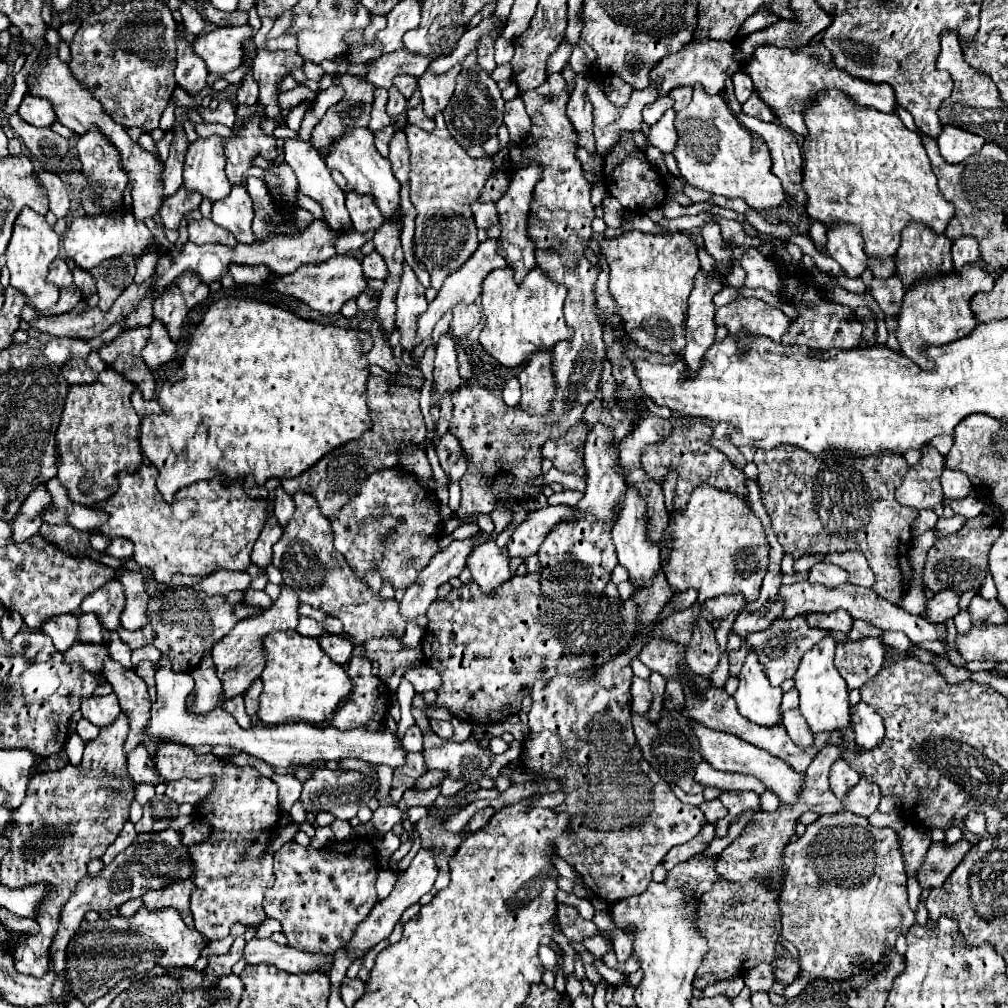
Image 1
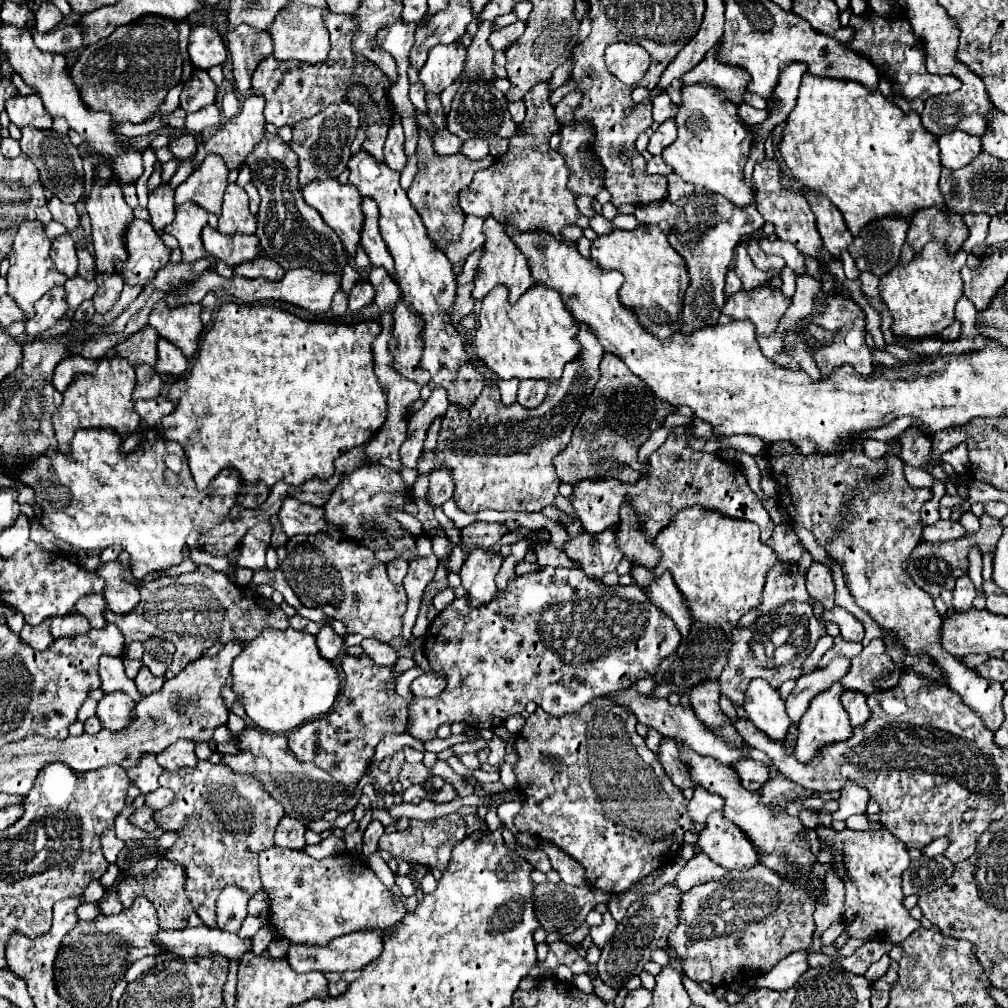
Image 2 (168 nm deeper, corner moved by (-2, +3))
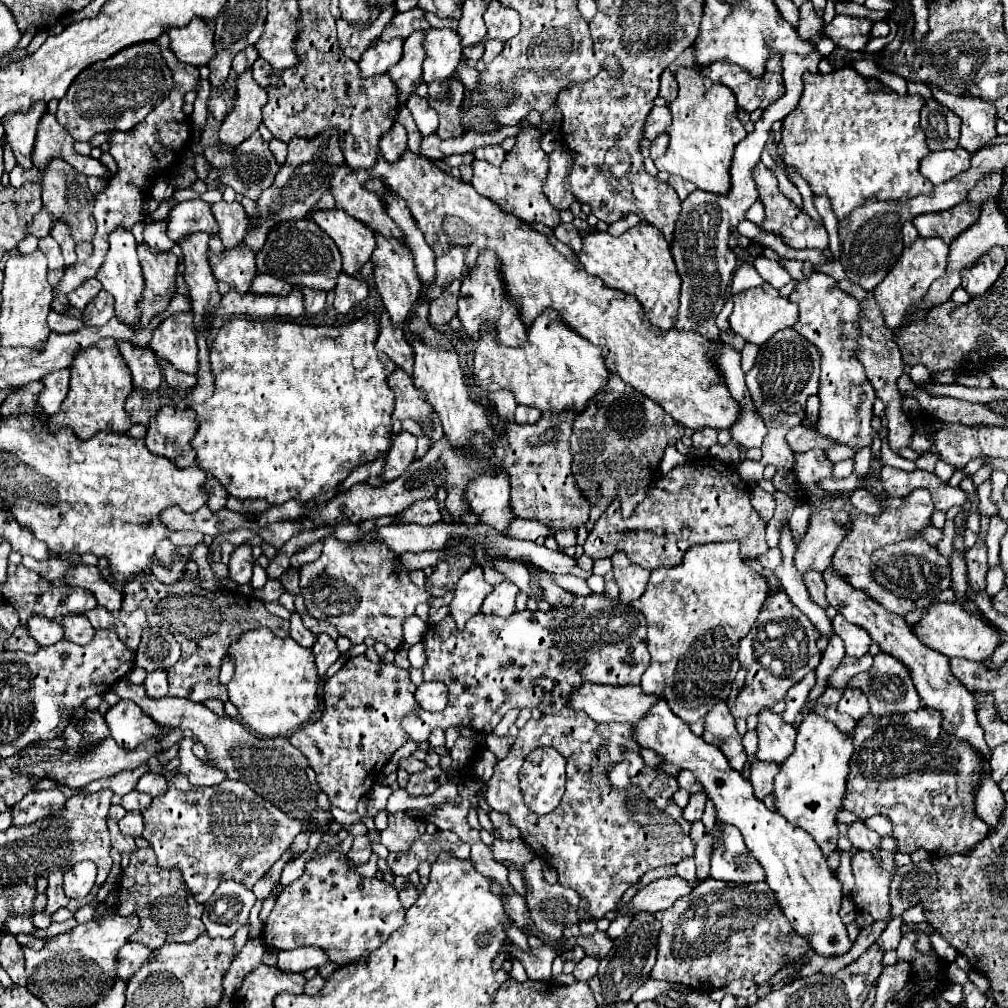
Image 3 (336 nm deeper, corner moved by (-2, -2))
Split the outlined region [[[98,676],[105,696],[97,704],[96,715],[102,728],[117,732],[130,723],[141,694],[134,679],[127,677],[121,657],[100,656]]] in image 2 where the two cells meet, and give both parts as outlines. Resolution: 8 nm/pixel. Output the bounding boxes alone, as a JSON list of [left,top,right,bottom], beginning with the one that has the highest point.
[[98,656,141,700],[96,692,136,732]]

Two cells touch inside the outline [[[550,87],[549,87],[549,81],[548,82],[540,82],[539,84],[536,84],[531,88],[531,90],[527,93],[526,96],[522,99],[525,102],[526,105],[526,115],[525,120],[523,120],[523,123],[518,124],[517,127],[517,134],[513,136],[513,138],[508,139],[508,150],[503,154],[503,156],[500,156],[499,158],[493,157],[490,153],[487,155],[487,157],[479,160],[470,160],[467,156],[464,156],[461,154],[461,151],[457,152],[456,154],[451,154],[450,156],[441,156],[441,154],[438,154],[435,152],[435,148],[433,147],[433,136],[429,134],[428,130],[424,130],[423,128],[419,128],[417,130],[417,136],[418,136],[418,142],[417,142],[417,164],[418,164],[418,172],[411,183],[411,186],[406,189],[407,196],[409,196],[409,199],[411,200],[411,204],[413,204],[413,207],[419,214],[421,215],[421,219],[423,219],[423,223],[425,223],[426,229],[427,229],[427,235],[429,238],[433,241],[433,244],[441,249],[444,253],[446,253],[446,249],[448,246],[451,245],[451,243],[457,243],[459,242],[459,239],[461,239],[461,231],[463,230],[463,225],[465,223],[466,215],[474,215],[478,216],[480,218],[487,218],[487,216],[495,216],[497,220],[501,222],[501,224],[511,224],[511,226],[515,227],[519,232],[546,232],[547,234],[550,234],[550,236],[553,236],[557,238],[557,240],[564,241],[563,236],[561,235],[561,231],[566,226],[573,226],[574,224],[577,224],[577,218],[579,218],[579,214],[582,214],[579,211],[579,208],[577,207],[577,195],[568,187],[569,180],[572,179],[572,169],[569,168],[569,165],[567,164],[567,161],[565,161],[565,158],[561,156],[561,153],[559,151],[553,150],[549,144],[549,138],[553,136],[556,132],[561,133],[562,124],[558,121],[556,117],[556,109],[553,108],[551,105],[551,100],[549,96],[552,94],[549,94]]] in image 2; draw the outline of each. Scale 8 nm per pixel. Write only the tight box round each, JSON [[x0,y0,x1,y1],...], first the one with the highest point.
[[459,82,579,241],[406,127,496,253]]

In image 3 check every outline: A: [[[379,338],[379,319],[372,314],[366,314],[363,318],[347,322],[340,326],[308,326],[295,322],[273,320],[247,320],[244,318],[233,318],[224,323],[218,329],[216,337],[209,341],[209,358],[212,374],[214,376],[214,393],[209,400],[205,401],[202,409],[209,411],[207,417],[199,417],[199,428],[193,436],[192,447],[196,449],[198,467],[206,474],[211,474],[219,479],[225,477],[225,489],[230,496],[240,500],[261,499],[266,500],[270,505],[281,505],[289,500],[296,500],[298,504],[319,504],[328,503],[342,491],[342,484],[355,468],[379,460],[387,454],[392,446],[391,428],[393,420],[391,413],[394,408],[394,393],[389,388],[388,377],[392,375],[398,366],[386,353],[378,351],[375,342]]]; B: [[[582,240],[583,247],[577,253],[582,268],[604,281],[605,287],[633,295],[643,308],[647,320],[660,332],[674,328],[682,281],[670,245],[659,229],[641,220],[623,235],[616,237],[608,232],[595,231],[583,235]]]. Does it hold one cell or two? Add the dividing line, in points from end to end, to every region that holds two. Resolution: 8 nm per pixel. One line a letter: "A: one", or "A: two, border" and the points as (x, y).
A: one
B: one

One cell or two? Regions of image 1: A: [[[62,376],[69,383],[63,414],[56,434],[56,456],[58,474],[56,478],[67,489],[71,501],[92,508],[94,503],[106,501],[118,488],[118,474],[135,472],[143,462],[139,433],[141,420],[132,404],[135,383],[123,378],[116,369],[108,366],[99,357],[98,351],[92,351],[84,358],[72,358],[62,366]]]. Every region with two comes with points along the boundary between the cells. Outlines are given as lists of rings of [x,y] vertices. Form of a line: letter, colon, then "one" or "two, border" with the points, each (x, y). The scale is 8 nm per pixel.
A: two, border (108, 366), (92, 382), (72, 384), (70, 386)

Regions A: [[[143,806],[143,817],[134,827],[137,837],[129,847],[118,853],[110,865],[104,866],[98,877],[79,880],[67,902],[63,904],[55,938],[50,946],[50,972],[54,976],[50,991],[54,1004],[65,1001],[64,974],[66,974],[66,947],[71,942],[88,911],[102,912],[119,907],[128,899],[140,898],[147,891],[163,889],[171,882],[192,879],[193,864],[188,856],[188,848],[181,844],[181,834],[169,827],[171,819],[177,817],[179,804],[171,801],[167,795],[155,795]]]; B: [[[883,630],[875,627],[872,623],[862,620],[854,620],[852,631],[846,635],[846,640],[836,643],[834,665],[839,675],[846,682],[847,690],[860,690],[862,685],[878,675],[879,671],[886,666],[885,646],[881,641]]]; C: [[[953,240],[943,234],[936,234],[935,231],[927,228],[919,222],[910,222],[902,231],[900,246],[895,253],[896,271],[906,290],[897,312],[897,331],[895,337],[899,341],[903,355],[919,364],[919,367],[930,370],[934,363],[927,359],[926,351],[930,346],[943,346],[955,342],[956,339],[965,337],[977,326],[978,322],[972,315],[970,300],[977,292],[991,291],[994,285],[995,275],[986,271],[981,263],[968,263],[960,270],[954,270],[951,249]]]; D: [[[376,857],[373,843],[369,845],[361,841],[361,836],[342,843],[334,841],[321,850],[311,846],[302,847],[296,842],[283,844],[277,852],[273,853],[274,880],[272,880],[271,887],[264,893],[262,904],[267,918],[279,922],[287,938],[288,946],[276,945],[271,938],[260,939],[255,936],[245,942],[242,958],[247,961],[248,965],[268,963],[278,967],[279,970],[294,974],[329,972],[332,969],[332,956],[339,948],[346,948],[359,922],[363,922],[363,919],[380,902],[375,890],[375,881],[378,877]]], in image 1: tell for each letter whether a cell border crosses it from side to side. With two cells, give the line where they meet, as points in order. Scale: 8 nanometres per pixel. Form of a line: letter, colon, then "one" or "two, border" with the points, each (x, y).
A: two, border (167, 829), (152, 831), (138, 834)
B: two, border (879, 638), (867, 636), (859, 640), (845, 641)
C: two, border (954, 271), (918, 280), (906, 290)
D: two, border (288, 946), (298, 950), (318, 951), (331, 956)

